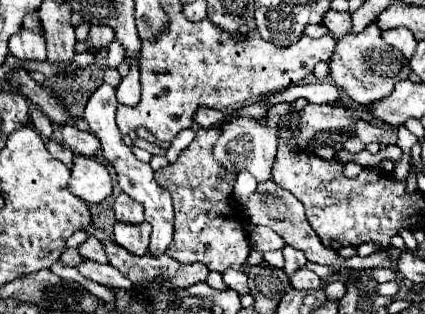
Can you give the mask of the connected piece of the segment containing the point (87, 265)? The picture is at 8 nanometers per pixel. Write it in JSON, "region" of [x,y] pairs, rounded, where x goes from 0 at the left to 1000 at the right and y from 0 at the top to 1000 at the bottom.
{"region":[[[198,828],[188,847],[184,847],[188,873],[231,898],[231,904],[245,904],[254,917],[282,917],[282,924],[306,924],[315,917],[315,904],[292,885],[268,847],[259,841],[231,841],[231,834],[216,834],[216,828]]]}

